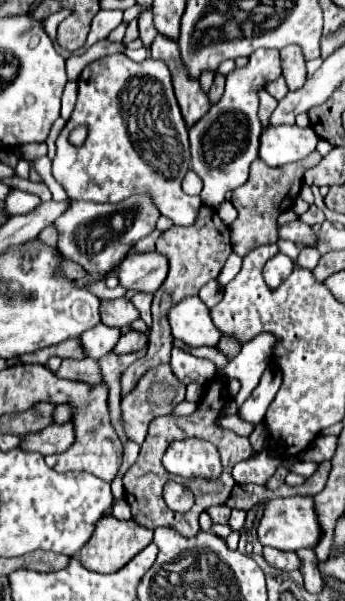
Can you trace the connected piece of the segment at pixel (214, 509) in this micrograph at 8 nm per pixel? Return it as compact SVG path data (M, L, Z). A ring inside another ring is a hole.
M211 506L207 512L209 512L211 520L217 522L217 524L219 524L219 522L225 524L225 522L229 520L229 514L231 514L231 510L229 510L227 506Z

